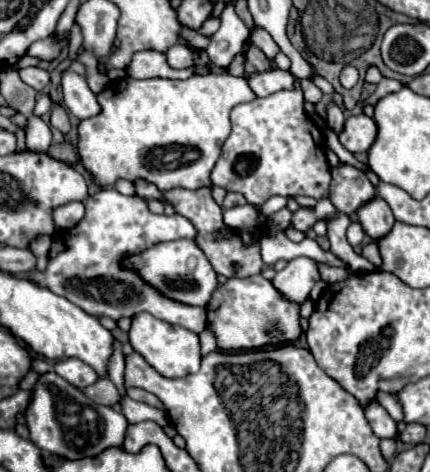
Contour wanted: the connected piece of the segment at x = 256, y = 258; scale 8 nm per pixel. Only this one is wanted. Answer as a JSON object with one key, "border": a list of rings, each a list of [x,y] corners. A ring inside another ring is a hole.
{"border":[[[134,179],[134,189],[142,199],[164,199],[166,203],[170,203],[176,209],[176,213],[186,217],[196,227],[198,235],[194,241],[204,251],[204,255],[208,257],[208,261],[216,273],[222,273],[226,277],[250,277],[250,275],[258,275],[262,271],[264,263],[260,259],[260,237],[256,237],[250,245],[246,245],[242,241],[242,237],[238,235],[238,231],[226,227],[222,221],[222,207],[212,199],[212,191],[208,187],[200,187],[194,191],[180,189],[180,187],[162,191],[154,183],[148,183],[144,179]],[[220,231],[226,231],[228,237],[218,237]]]}

